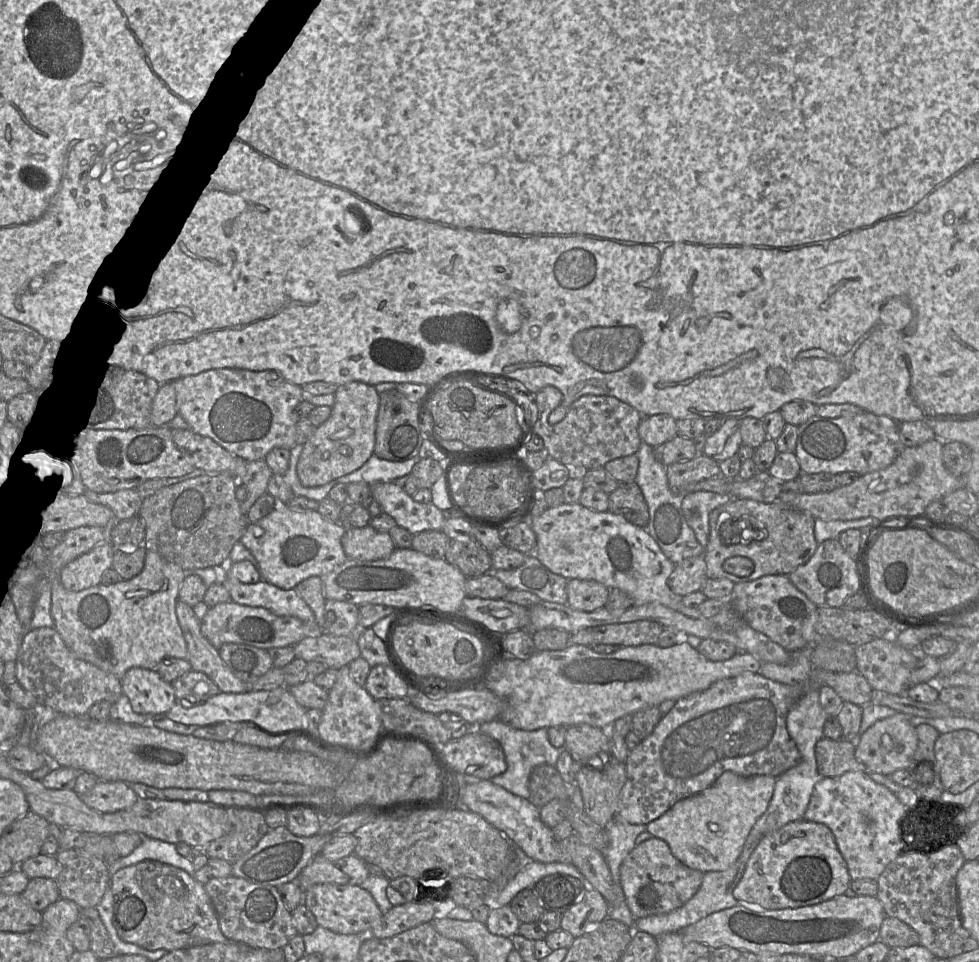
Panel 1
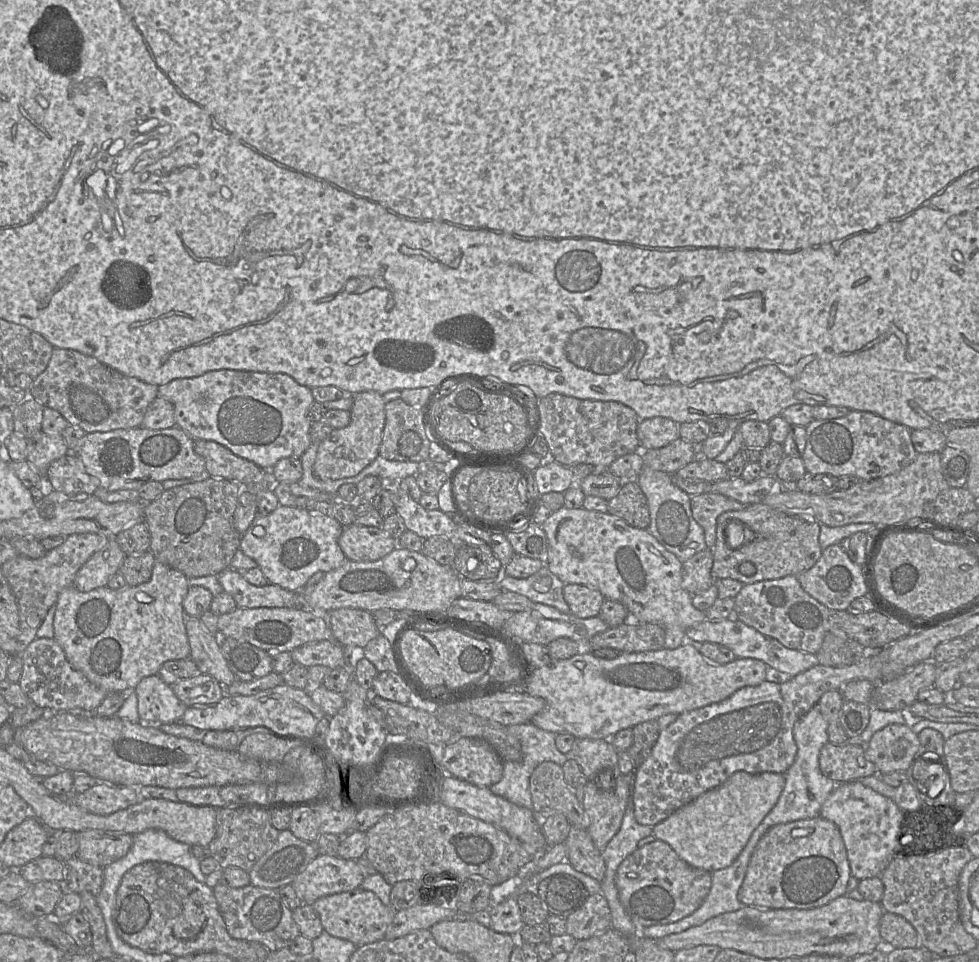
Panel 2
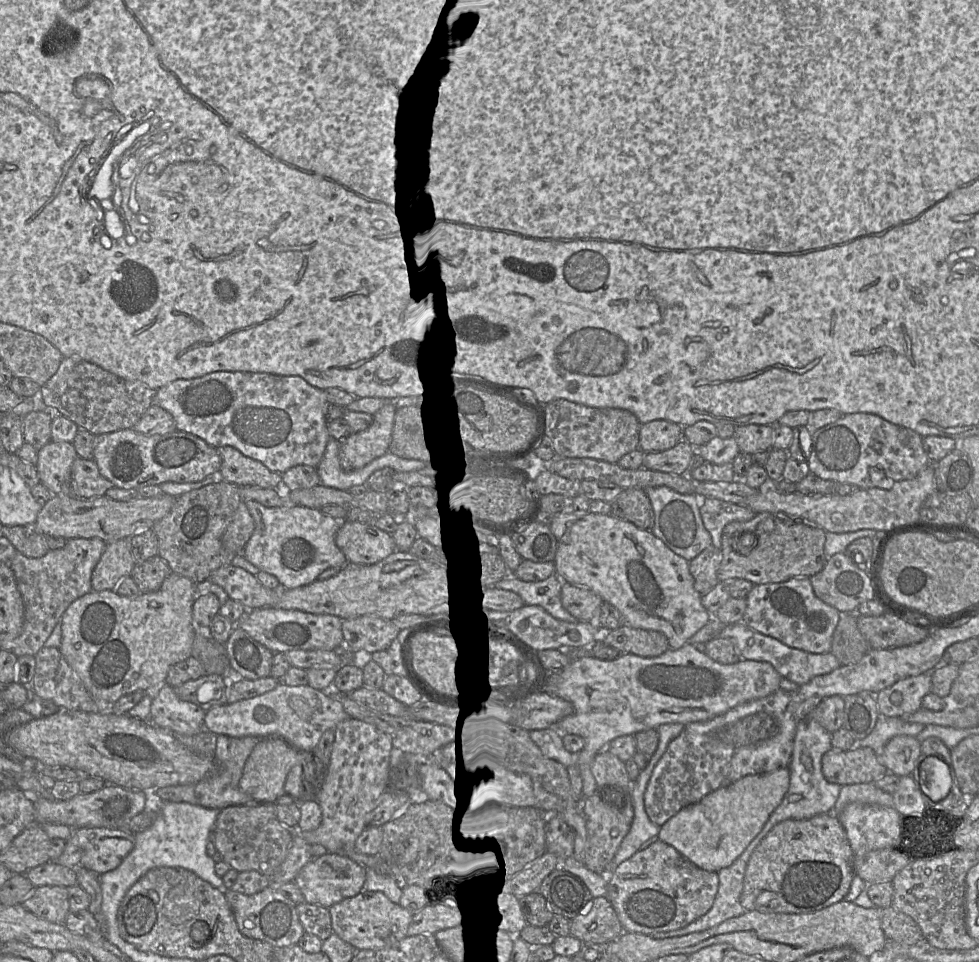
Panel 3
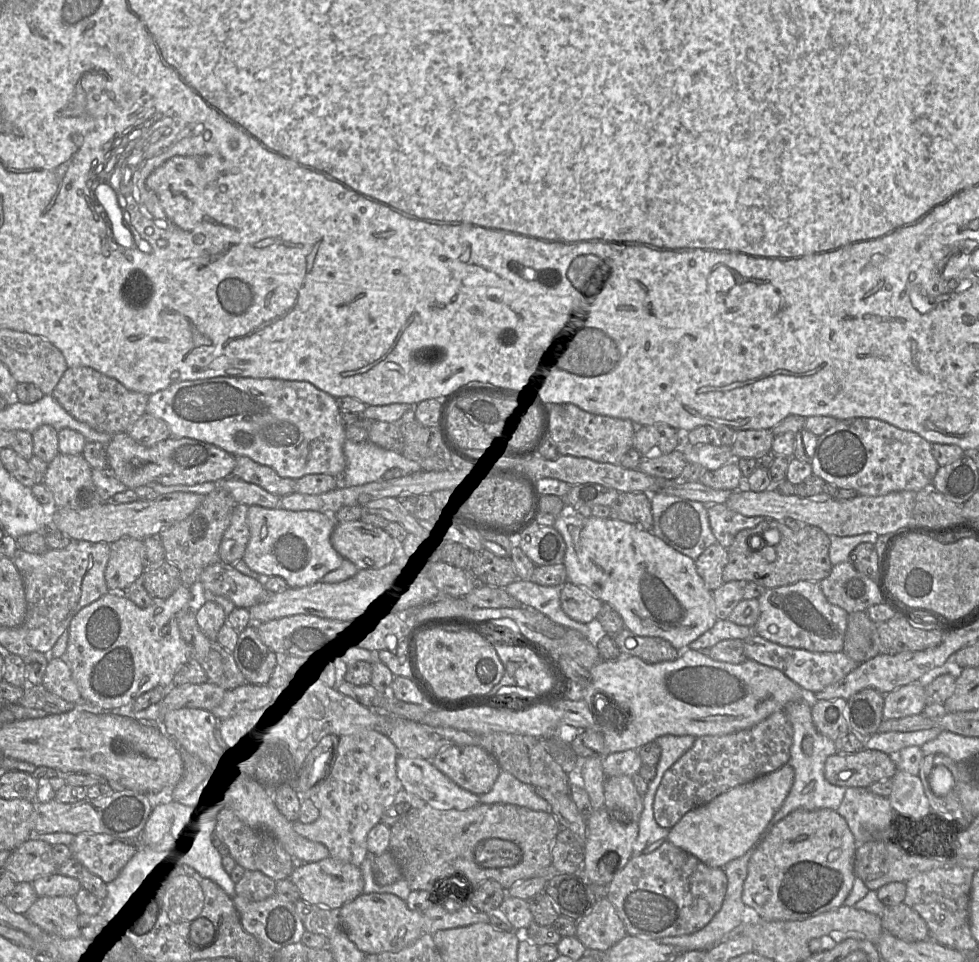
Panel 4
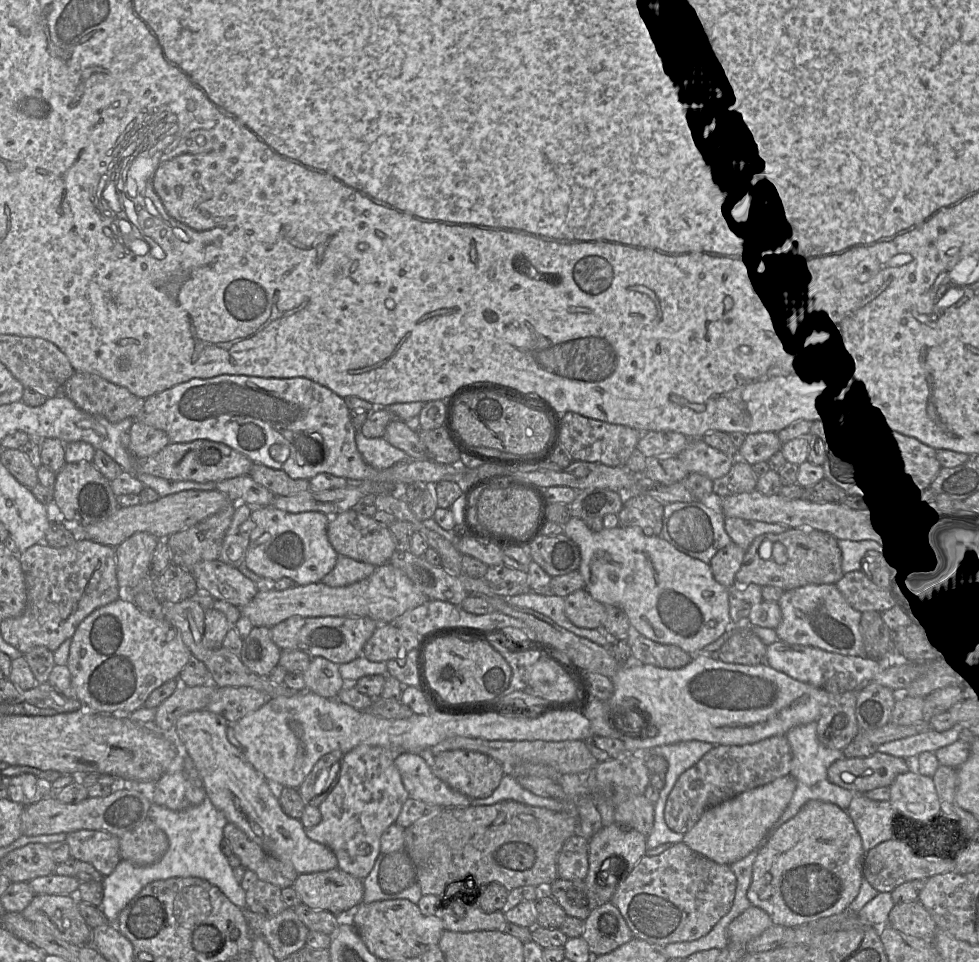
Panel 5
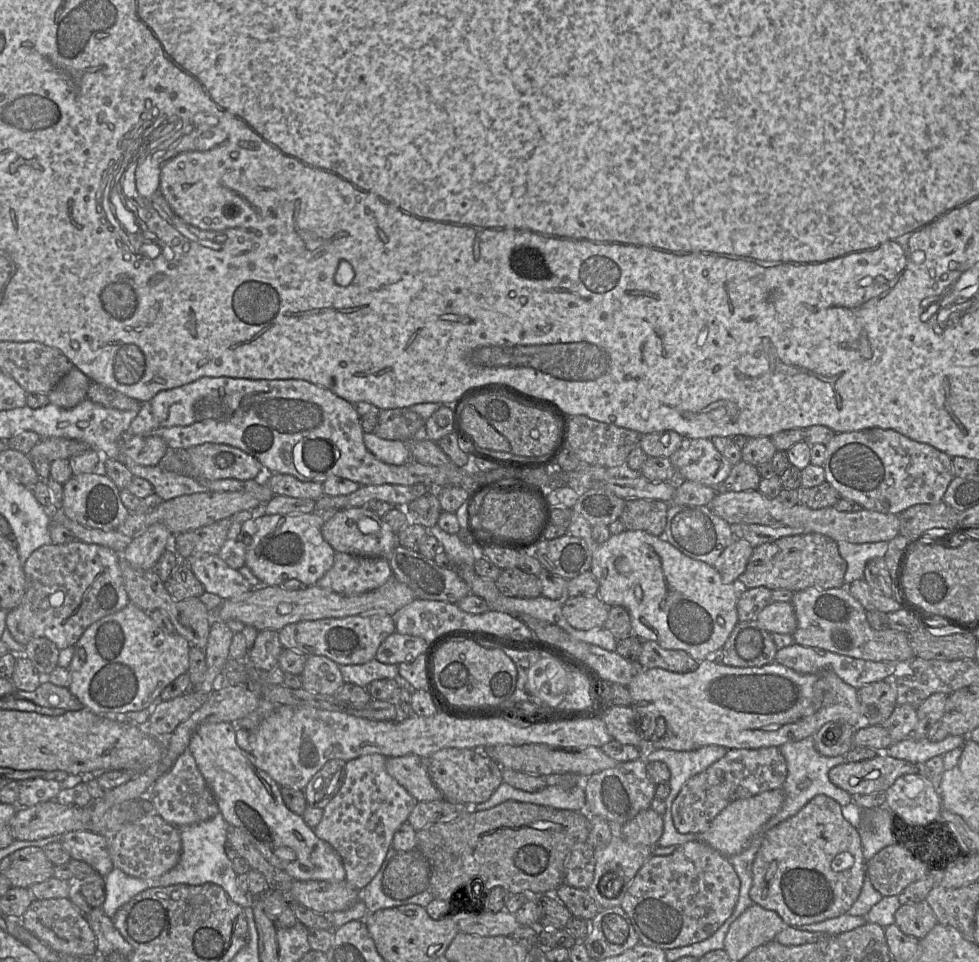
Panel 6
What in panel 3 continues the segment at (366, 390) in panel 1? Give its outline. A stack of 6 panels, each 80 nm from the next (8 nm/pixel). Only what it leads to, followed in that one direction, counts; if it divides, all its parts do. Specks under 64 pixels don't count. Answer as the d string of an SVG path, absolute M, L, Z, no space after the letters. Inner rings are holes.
M385 404L373 415L371 425L340 441L339 460L344 471L354 471L388 452L396 407Z

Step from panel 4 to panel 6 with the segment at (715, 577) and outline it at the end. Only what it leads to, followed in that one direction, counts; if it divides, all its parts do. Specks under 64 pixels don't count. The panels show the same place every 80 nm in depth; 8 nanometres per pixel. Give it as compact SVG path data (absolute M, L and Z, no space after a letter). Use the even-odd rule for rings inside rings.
M736 539L724 549L713 565L724 583L732 584L738 580L746 569L753 549L751 544L744 539Z

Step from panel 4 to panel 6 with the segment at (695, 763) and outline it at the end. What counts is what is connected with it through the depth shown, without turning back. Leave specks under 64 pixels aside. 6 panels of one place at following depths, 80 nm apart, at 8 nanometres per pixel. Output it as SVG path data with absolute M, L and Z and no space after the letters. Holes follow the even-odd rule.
M779 747L729 749L720 760L684 783L672 803L673 824L682 834L701 834L730 803L782 788L786 777L787 764Z

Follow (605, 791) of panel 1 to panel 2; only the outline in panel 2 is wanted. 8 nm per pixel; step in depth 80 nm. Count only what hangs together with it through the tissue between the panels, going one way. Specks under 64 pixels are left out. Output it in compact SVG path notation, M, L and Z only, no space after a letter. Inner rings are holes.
M624 774L618 777L614 791L602 791L591 780L588 780L584 786L583 808L590 820L587 831L601 853L620 829L629 799L631 798L632 789L633 775Z

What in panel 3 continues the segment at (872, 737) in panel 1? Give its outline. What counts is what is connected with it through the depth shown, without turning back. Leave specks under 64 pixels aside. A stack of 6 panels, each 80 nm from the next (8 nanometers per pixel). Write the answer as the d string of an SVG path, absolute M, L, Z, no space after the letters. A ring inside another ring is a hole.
M898 735L889 740L878 754L889 773L900 777L911 775L921 754L921 743L916 737Z

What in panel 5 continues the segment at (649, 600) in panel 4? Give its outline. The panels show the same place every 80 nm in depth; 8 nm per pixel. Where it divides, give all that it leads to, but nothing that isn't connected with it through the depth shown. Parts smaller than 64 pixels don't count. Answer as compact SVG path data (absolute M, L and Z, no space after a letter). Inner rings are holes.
M577 517L568 520L563 533L579 547L581 561L578 571L584 579L584 589L605 606L621 608L640 635L661 644L676 645L695 655L730 628L729 588L715 580L709 564L684 554L660 536L649 536L640 527L632 526L593 532Z

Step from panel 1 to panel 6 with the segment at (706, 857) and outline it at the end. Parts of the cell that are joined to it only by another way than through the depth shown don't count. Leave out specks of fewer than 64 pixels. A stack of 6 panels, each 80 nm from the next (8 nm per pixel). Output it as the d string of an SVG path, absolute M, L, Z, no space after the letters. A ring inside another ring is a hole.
M782 787L735 800L715 817L705 832L695 834L697 840L708 844L728 858L737 855L749 846L761 827L780 811L784 799L785 792Z

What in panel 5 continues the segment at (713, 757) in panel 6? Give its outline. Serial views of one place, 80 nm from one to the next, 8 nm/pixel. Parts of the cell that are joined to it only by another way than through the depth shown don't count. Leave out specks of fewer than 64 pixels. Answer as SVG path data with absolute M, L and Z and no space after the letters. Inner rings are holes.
M698 740L682 741L674 744L654 747L648 750L650 754L660 755L668 763L665 774L665 785L659 790L659 798L666 803L669 793L679 776L696 764L715 745Z

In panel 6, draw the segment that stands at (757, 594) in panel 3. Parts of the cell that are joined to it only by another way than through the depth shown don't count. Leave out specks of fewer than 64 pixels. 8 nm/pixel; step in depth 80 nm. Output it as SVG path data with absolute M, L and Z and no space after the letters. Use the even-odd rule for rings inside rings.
M809 587L794 592L791 604L797 619L797 628L792 637L794 643L817 647L836 654L875 662L908 662L914 652L909 643L909 634L893 629L875 630L866 619L866 610L848 592L846 587L819 589Z

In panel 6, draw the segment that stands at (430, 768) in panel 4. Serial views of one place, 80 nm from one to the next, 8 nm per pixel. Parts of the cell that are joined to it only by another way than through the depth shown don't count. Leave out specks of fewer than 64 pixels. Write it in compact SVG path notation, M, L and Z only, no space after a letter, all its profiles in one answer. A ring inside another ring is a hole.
M417 755L391 757L386 759L385 768L417 802L444 799L429 776L425 759Z

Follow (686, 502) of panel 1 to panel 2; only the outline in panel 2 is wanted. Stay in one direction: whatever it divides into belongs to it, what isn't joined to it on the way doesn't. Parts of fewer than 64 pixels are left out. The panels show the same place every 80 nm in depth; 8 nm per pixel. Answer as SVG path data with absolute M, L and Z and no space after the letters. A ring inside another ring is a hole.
M702 493L691 496L691 511L695 521L703 528L708 548L716 542L718 517L727 511L741 510L742 503L718 493Z

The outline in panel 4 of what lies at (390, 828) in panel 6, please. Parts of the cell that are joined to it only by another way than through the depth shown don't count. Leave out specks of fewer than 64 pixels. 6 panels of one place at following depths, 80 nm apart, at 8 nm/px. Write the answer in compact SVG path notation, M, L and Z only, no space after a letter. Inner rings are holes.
M374 730L340 736L337 747L337 757L330 774L311 797L313 804L320 811L319 818L311 824L296 821L293 823L293 829L305 839L324 845L331 857L360 867L368 854L366 838L369 831L380 823L384 810L403 789L397 777L396 763L399 754L386 736Z

